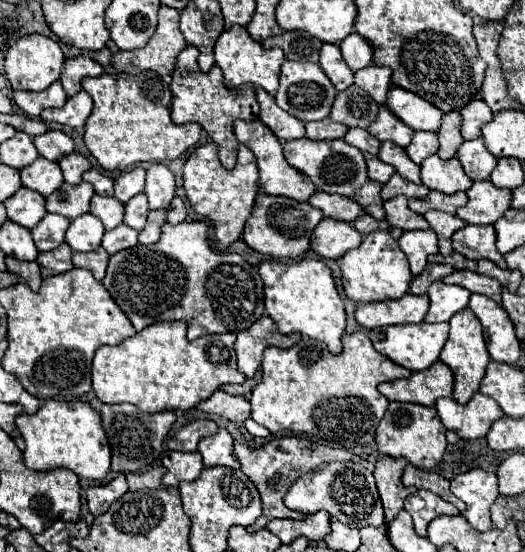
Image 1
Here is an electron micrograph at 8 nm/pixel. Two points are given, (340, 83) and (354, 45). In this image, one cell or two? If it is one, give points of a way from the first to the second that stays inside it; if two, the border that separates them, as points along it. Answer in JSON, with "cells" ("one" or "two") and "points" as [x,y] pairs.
{"cells":"two","points":[[339,45],[345,63],[348,64],[348,66],[350,66],[350,68],[353,71],[355,71]]}

